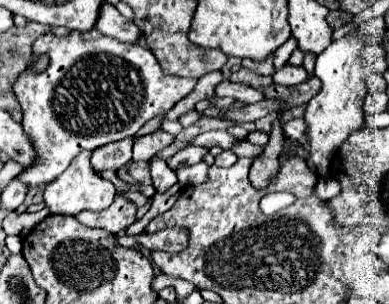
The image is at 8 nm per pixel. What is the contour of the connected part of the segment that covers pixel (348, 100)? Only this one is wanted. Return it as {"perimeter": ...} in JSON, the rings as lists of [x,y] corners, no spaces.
{"perimeter":[[[351,31],[345,37],[333,41],[319,57],[315,75],[321,79],[321,91],[307,103],[305,111],[305,123],[309,125],[307,137],[307,149],[311,157],[307,159],[307,165],[313,173],[319,177],[325,177],[329,173],[331,157],[333,153],[347,141],[347,137],[363,127],[365,113],[363,113],[363,99],[367,95],[365,79],[373,73],[371,65],[367,65],[361,59],[361,53],[371,47],[369,35],[363,31]]]}

